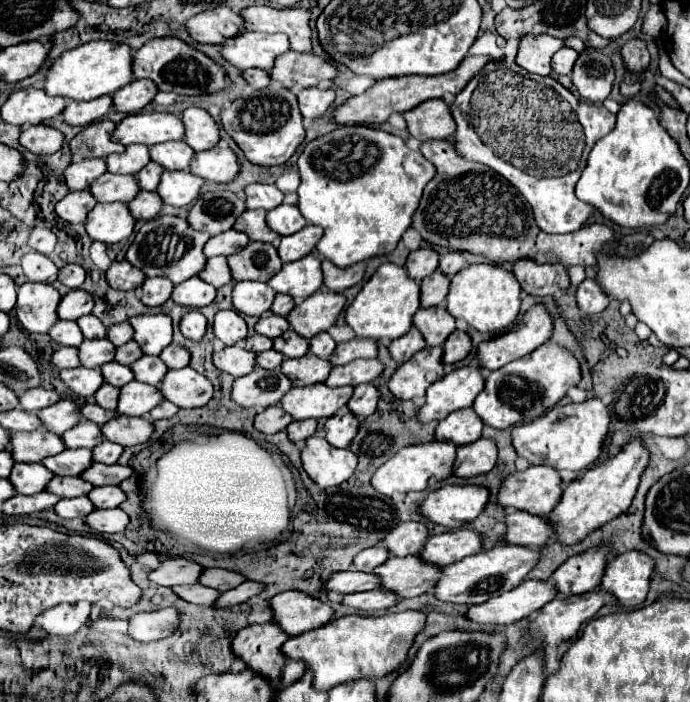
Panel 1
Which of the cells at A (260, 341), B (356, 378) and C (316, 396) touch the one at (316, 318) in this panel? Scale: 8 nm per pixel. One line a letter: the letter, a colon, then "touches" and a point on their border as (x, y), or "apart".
A: apart
B: apart
C: apart

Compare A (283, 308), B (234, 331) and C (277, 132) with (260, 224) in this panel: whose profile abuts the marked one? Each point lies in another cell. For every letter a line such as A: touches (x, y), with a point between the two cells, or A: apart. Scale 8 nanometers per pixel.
A: apart
B: apart
C: apart

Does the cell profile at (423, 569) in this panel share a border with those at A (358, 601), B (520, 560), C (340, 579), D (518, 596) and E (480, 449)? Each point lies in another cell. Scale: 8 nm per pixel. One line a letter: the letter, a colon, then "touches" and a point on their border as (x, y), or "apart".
A: touches (391, 590)
B: touches (437, 580)
C: touches (377, 577)
D: apart
E: apart

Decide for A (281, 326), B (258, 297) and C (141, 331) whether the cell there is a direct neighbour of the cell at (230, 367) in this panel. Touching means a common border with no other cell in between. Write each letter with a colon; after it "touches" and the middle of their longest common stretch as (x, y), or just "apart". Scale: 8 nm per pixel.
A: apart
B: apart
C: apart

